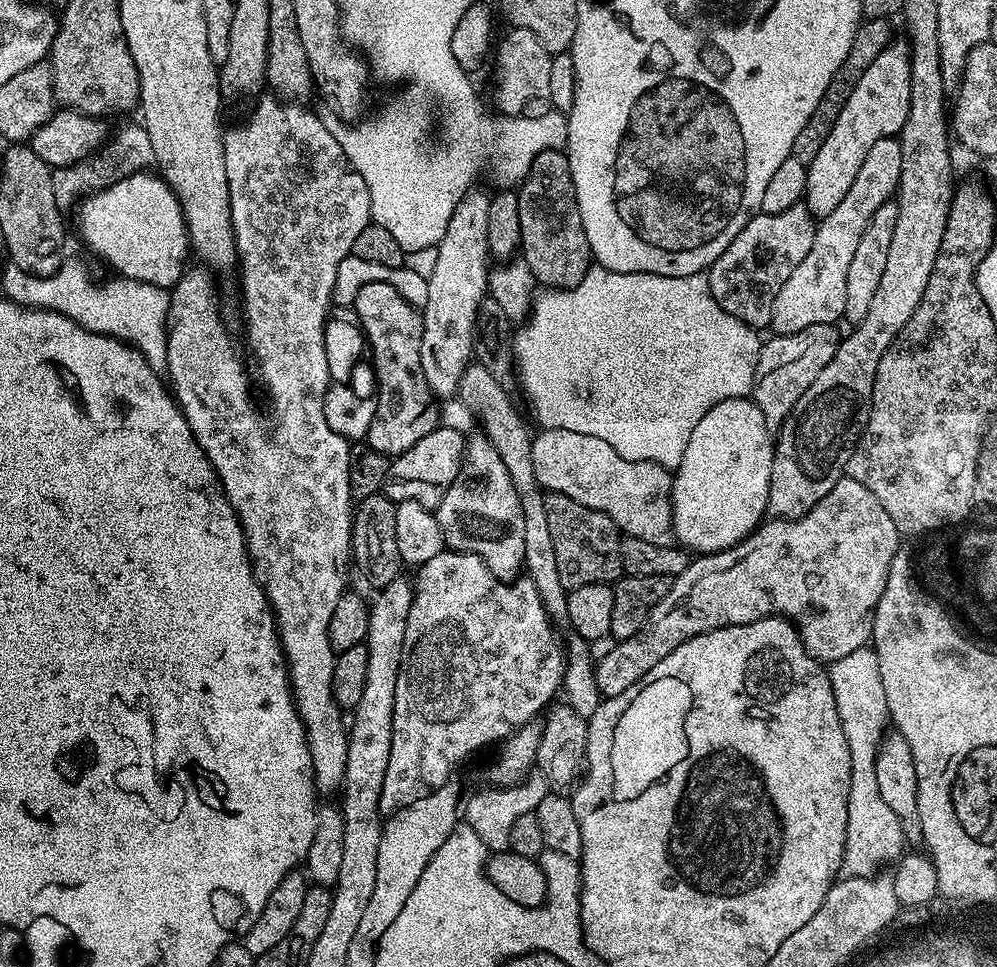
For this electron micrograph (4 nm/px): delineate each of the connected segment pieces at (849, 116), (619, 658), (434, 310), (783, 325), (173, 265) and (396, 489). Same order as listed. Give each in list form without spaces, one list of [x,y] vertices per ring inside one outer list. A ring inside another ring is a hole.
[[[892,42],[881,50],[878,58],[870,62],[870,66],[866,66],[854,90],[850,90],[834,126],[830,126],[826,142],[822,142],[814,162],[808,164],[806,190],[802,202],[817,221],[825,220],[838,207],[838,202],[846,198],[854,178],[858,178],[858,170],[862,167],[866,154],[870,154],[870,149],[874,147],[874,142],[882,142],[882,138],[899,137],[909,114],[908,45],[904,42]]]
[[[845,475],[836,483],[834,490],[830,490],[830,494],[826,494],[826,498],[819,500],[806,515],[800,516],[796,520],[765,519],[747,540],[737,544],[735,548],[727,548],[725,552],[700,554],[689,562],[686,570],[682,570],[682,574],[669,583],[666,598],[662,598],[662,602],[658,602],[658,606],[654,606],[654,610],[650,610],[650,618],[646,618],[642,630],[638,630],[638,634],[634,634],[630,638],[617,642],[610,654],[595,661],[597,689],[601,697],[617,696],[622,694],[622,690],[630,690],[630,686],[634,686],[634,682],[641,680],[651,668],[658,666],[658,662],[662,662],[662,658],[666,658],[666,654],[670,654],[670,650],[678,650],[678,646],[682,646],[682,642],[686,642],[698,634],[706,634],[710,630],[718,630],[726,626],[758,622],[767,616],[783,616],[791,620],[799,631],[804,649],[818,661],[831,662],[838,658],[846,658],[846,654],[854,654],[854,650],[865,647],[872,639],[872,619],[876,613],[878,598],[882,598],[882,590],[886,590],[890,562],[894,558],[894,554],[901,551],[900,540],[902,541],[902,533],[894,526],[890,514],[886,514],[886,510],[882,510],[882,502],[878,502],[878,498],[874,498],[874,494],[870,494],[870,490],[866,490],[866,486],[862,486],[862,482],[854,482],[854,478]]]
[[[478,188],[460,199],[440,242],[438,259],[427,282],[427,302],[423,315],[422,370],[433,397],[457,395],[463,372],[469,365],[475,347],[476,318],[480,303],[485,299],[490,266],[487,219],[489,217],[489,193]]]
[[[826,222],[826,228],[817,223],[814,246],[810,246],[810,254],[806,254],[806,258],[798,262],[794,274],[790,274],[782,290],[778,290],[774,298],[770,325],[775,335],[794,334],[798,330],[806,330],[806,326],[815,324],[836,324],[843,317],[846,302],[846,269],[850,266],[850,254],[836,254],[836,234],[826,232],[830,228],[830,222]]]
[[[148,170],[135,172],[89,195],[79,205],[80,236],[90,251],[97,252],[116,271],[113,273],[125,280],[139,280],[168,290],[186,271],[184,259],[190,256],[188,224],[172,187],[152,174]]]
[[[438,426],[426,438],[414,442],[410,450],[395,457],[388,465],[386,482],[382,489],[385,496],[391,500],[413,500],[423,508],[436,509],[442,502],[446,490],[458,478],[460,463],[464,461],[464,449],[466,447],[466,436],[463,436],[456,428],[444,428]]]

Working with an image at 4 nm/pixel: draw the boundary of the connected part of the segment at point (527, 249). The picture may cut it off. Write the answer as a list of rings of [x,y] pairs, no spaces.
[[[551,148],[538,154],[538,158],[534,158],[534,166],[530,166],[526,178],[518,185],[516,197],[518,219],[522,225],[520,252],[537,285],[548,290],[578,286],[594,261],[582,226],[582,214],[578,210],[567,151]]]

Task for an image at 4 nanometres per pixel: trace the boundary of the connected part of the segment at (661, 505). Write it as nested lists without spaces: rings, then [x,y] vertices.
[[[545,428],[532,436],[534,475],[545,493],[557,492],[598,510],[615,522],[624,536],[642,538],[642,542],[654,542],[654,546],[673,547],[672,534],[672,478],[673,473],[654,462],[634,462],[622,458],[610,442],[594,438],[594,434],[574,434],[574,430]]]

